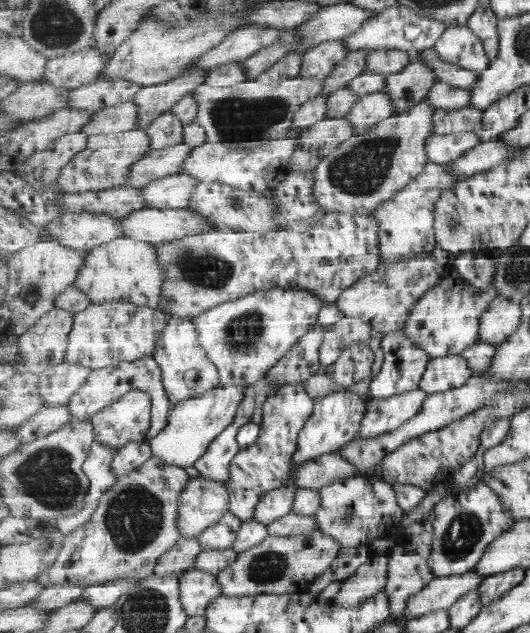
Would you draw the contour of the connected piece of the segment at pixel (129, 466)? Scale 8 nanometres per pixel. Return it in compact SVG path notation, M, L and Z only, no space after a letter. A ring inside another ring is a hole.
M134 437L123 448L119 448L111 463L112 471L119 477L127 476L143 466L154 456L149 440Z

